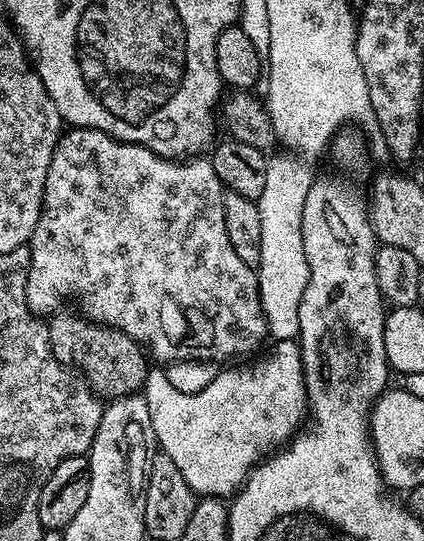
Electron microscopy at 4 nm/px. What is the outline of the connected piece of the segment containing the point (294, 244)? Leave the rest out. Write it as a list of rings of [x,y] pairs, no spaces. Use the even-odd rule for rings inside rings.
[[[278,155],[268,162],[264,193],[256,200],[260,213],[261,237],[258,242],[258,292],[269,336],[276,341],[295,340],[299,331],[299,307],[308,277],[304,255],[302,219],[304,200],[312,182],[310,171],[290,155]]]

